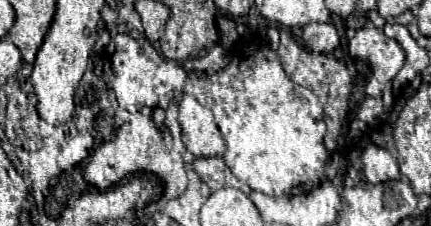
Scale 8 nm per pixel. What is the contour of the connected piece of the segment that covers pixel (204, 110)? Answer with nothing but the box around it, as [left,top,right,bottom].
[180,73,226,159]

